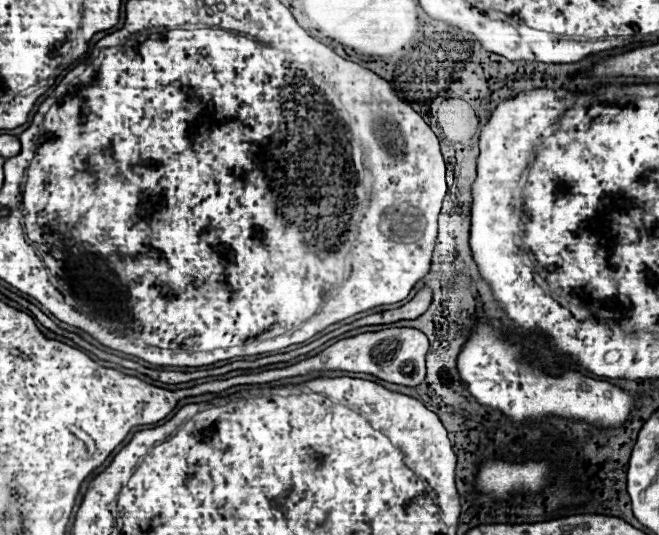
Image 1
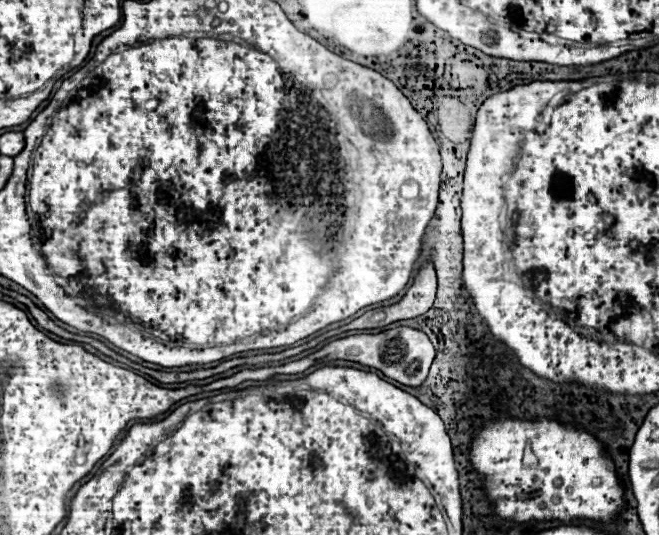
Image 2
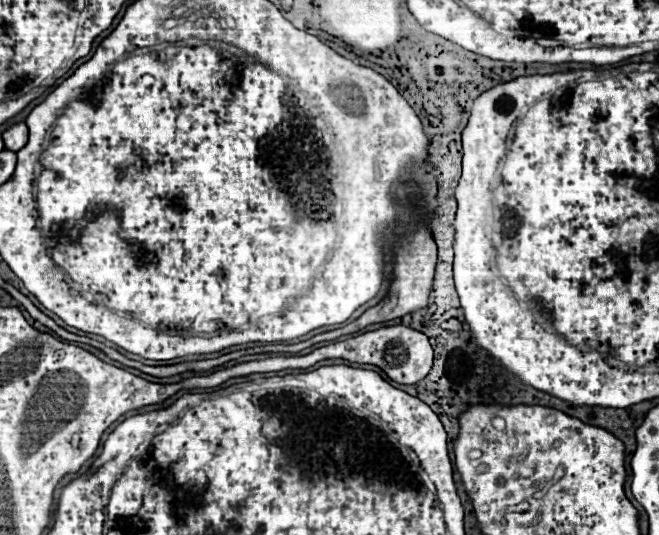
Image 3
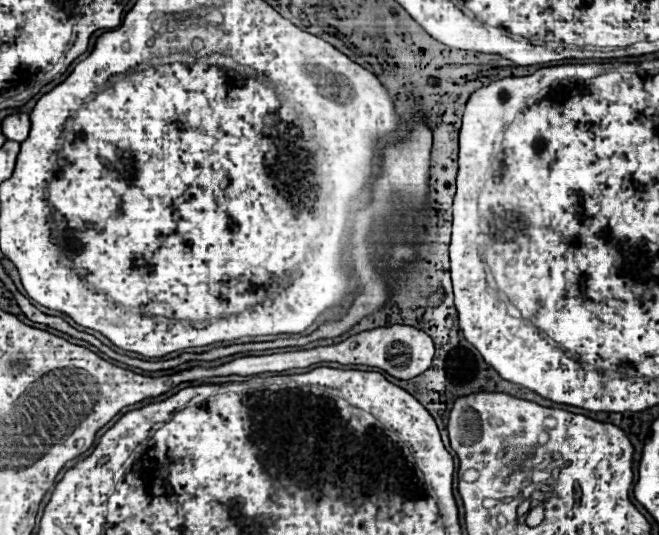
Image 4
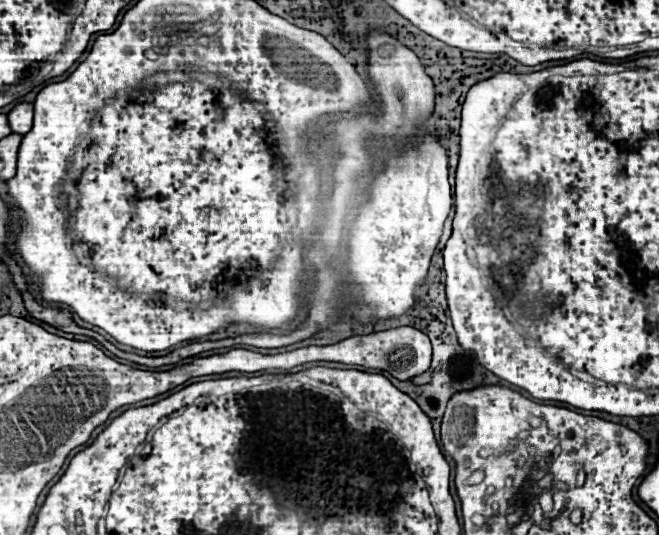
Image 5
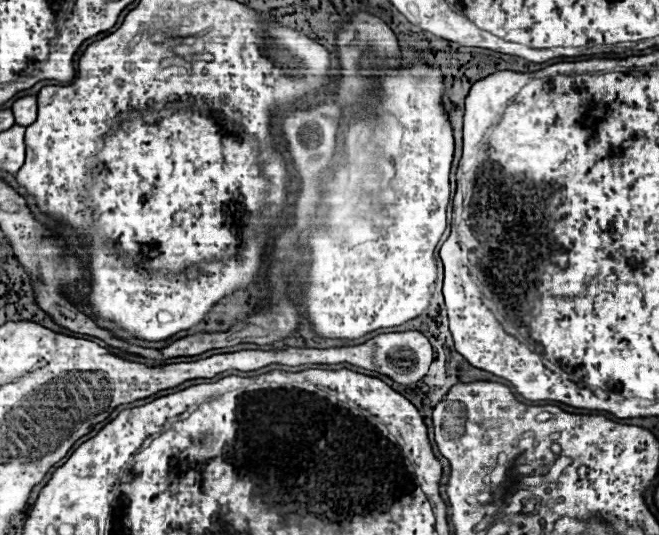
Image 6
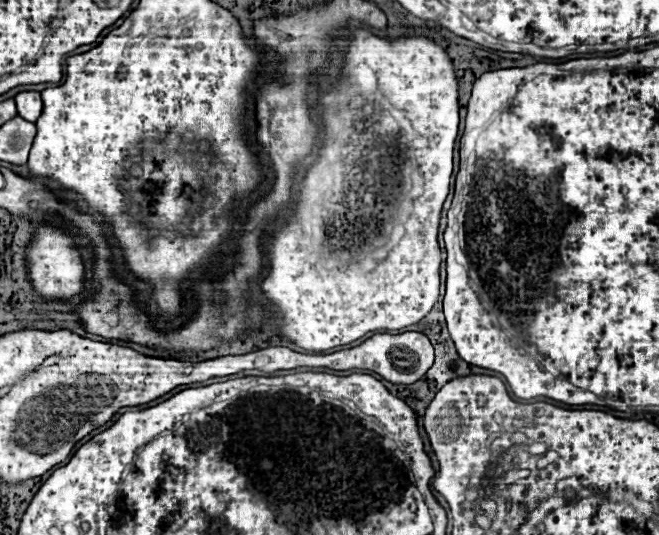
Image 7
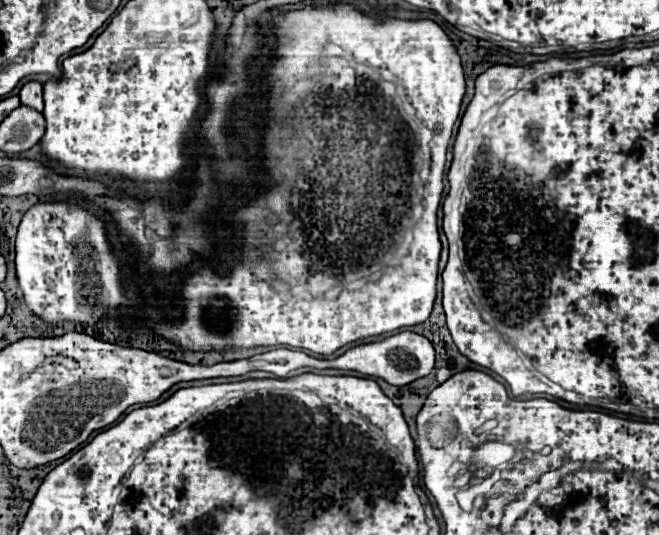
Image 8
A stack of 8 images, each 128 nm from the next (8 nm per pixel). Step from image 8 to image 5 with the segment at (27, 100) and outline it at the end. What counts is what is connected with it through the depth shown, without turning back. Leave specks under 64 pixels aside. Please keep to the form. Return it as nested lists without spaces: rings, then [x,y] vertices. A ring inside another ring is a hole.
[[[28,102],[16,104],[14,110],[8,114],[8,122],[12,132],[16,134],[26,134],[32,128],[32,116],[34,116],[34,106]]]

